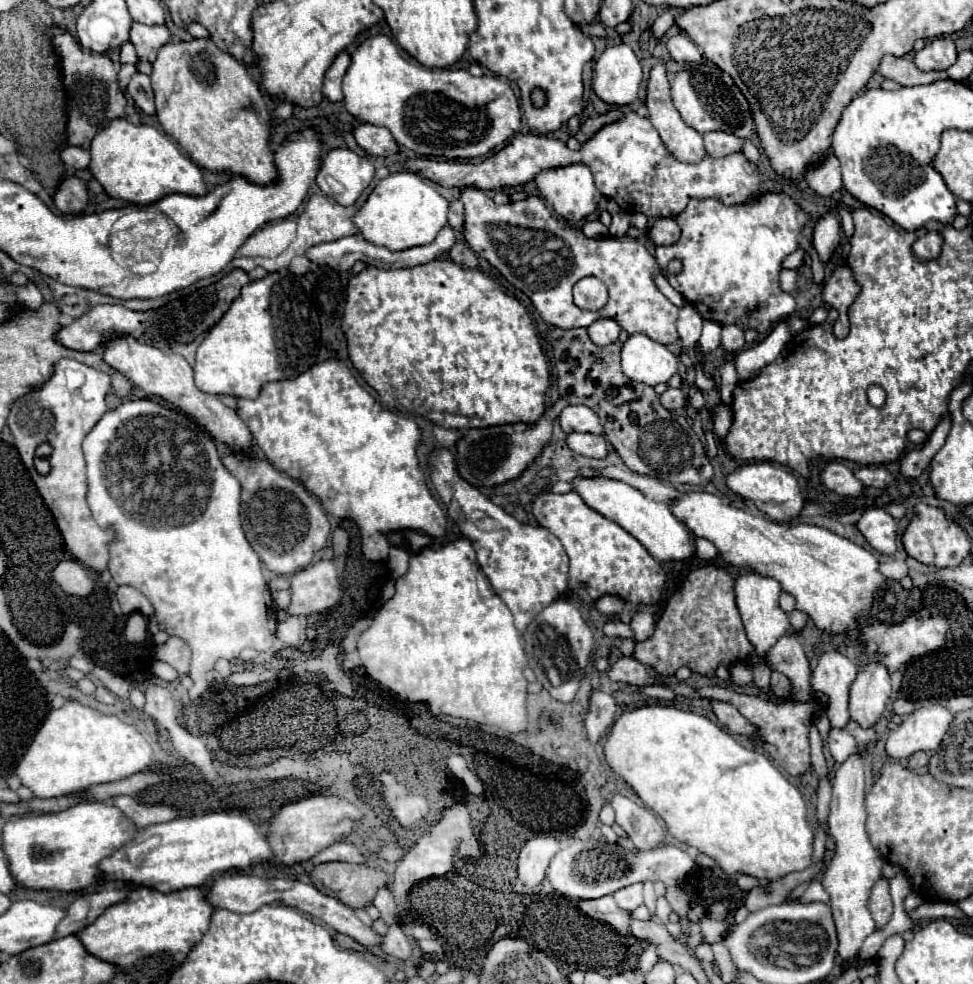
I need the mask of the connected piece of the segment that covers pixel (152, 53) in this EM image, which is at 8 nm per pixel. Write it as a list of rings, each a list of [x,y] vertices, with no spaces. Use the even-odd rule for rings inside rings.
[[[134,23],[130,31],[130,41],[138,53],[138,61],[154,63],[158,49],[170,43],[170,31],[166,25],[142,25]]]

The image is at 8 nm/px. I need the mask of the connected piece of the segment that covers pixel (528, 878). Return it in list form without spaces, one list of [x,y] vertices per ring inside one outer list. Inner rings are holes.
[[[534,837],[530,839],[518,857],[518,879],[526,887],[536,887],[546,879],[548,865],[556,851],[560,849],[560,843],[552,837]]]

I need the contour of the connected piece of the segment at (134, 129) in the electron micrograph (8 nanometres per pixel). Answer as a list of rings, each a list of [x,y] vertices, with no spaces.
[[[114,119],[94,137],[90,155],[90,173],[110,197],[134,205],[152,205],[170,193],[206,195],[202,169],[184,157],[168,135],[162,135],[152,125],[132,125],[126,119]]]

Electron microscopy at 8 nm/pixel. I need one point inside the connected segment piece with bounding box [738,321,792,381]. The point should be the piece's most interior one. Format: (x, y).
(750, 361)

